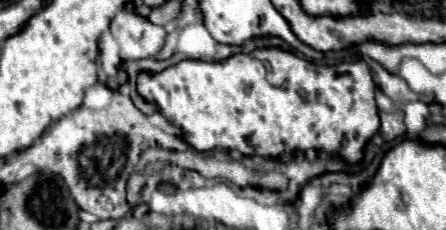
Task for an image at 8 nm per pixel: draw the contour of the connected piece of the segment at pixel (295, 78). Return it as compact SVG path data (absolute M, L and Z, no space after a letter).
M281 48L235 54L225 62L183 60L161 74L139 74L139 94L145 100L155 102L161 114L183 130L181 138L195 150L237 150L243 156L277 158L285 152L297 154L315 148L337 154L345 162L355 164L363 160L367 142L379 130L375 82L363 60L319 68L291 52L283 52Z

